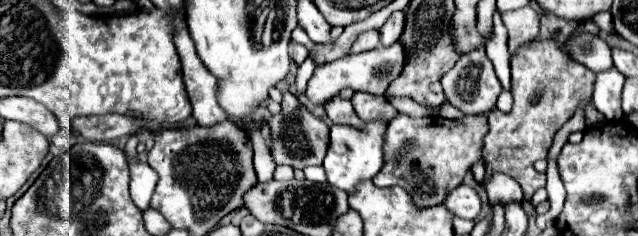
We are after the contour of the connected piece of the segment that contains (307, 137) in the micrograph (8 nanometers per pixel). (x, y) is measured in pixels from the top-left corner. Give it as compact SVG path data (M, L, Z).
M282 92L282 110L268 118L268 126L272 132L270 154L278 166L288 164L298 168L298 162L306 162L308 166L322 164L328 148L328 124L316 118L306 106L302 106L292 92Z

